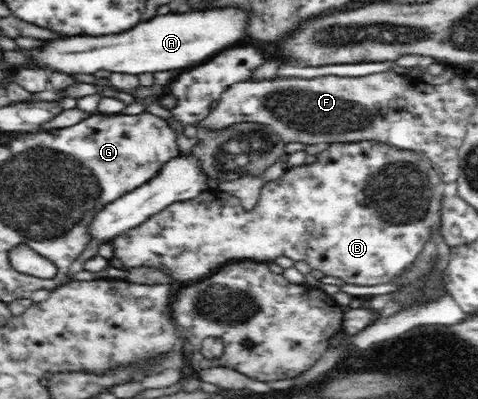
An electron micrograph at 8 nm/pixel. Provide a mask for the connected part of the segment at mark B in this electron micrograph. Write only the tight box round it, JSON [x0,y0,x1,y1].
[110,140,446,285]

